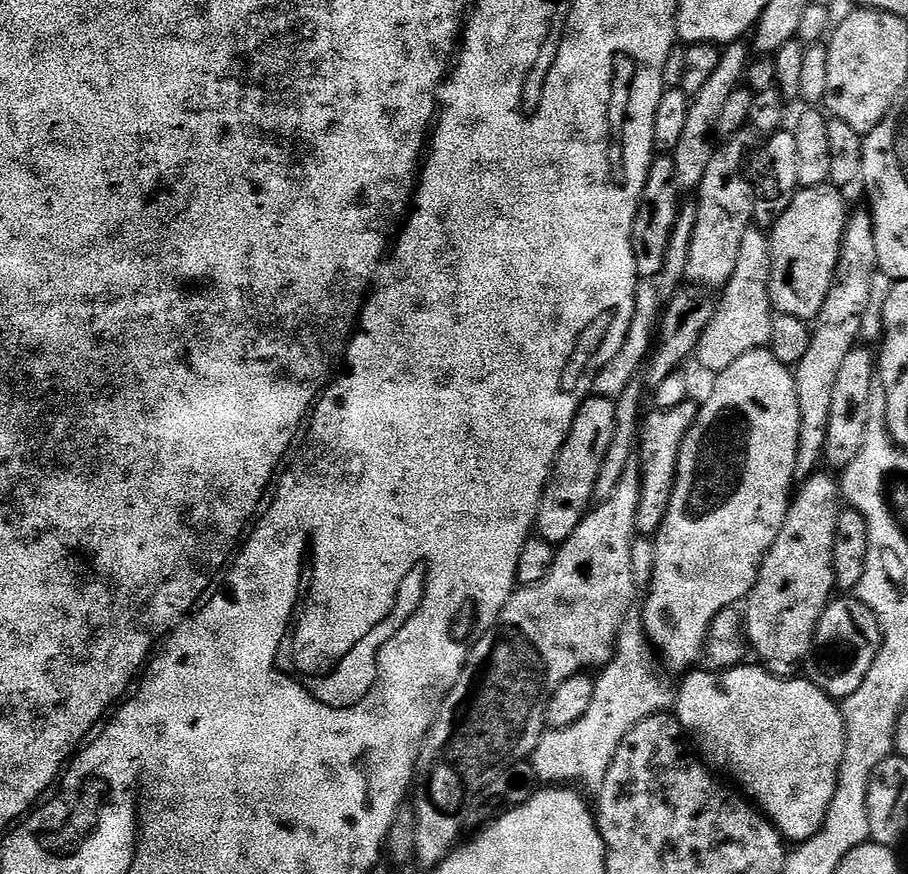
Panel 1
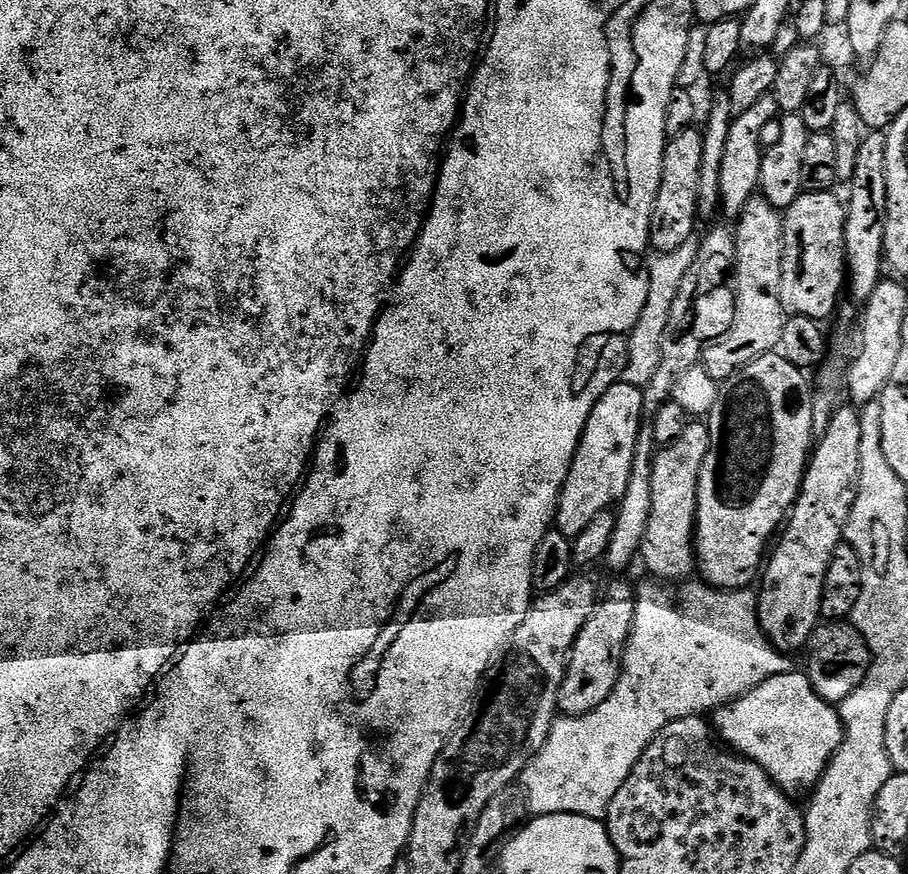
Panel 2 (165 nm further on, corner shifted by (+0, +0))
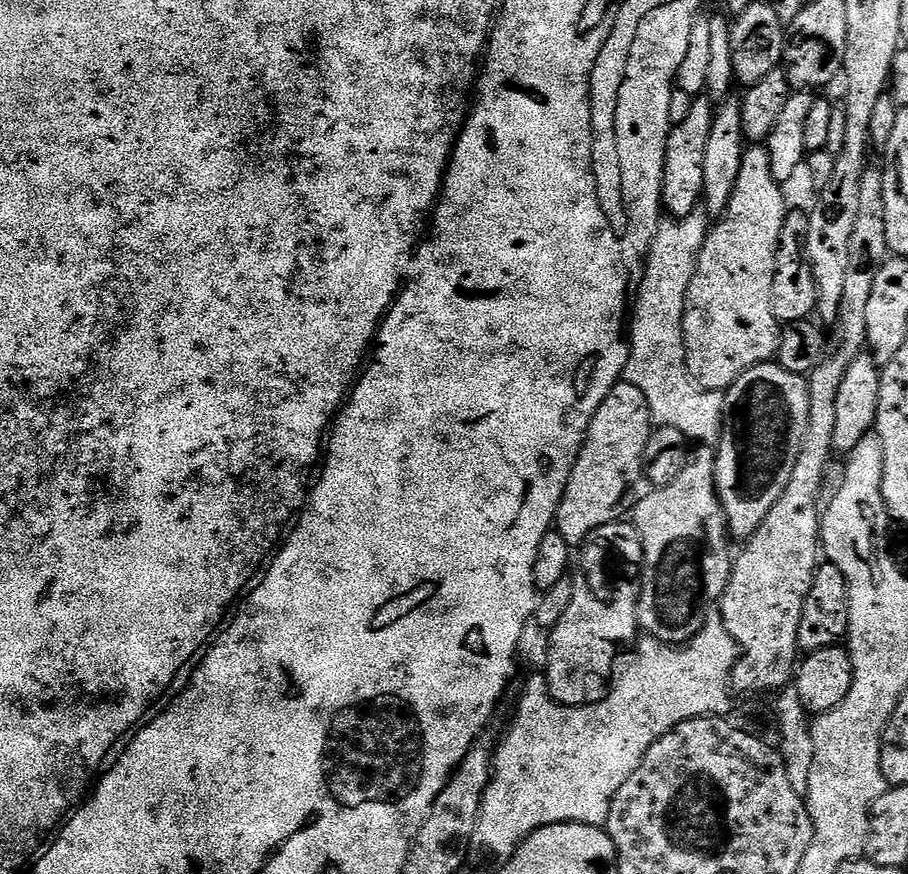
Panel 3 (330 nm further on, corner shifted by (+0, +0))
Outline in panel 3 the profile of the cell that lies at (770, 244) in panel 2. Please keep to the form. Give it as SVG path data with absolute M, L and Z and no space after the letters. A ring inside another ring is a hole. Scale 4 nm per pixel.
M745 147L742 170L738 174L738 182L734 182L730 206L726 206L724 215L709 227L684 307L686 366L692 379L705 392L723 393L738 377L746 374L746 370L769 363L780 349L782 325L774 314L772 287L776 251L780 245L784 220L790 211L789 205L784 205L784 191L774 174L770 174L770 154L767 147Z

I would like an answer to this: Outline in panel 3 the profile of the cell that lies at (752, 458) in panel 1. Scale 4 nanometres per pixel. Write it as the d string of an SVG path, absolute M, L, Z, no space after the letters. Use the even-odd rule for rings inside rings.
M776 362L759 364L750 370L746 370L746 374L742 374L726 389L726 395L724 396L724 427L720 429L720 439L716 448L716 489L718 490L718 498L724 516L728 519L729 533L733 537L747 538L752 536L754 530L758 530L762 518L766 518L766 514L770 514L770 506L774 506L774 502L778 502L782 490L786 490L786 482L790 482L790 473L794 471L794 462L798 462L798 450L802 447L802 434L806 434L806 422L809 414L810 398L808 397L807 379L780 367L779 363Z

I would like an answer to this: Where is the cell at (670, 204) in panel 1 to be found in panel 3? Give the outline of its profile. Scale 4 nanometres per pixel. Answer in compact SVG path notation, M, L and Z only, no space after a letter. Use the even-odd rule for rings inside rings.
M707 95L695 97L683 122L672 124L666 142L664 159L664 185L662 186L662 208L669 217L679 218L690 214L702 202L702 165L706 154L706 141L710 139L710 126L714 115L713 101Z

